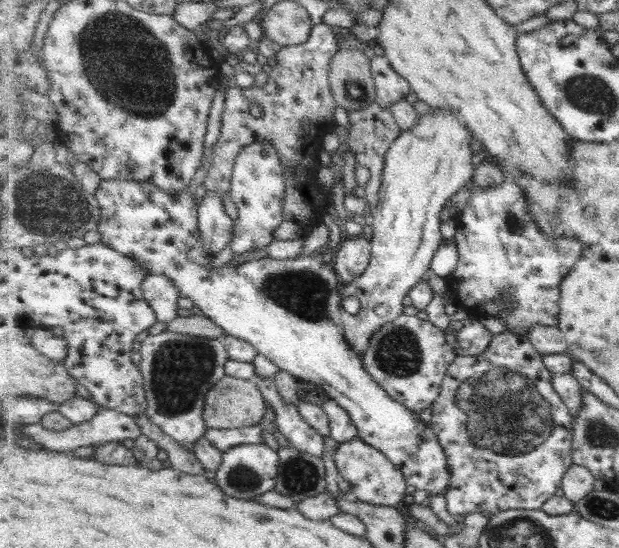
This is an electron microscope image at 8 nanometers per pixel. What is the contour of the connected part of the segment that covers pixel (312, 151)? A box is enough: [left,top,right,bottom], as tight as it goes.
[203,26,339,239]

